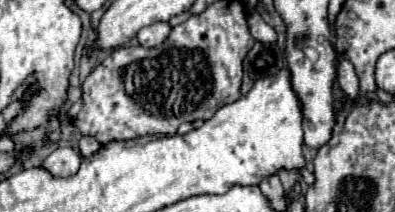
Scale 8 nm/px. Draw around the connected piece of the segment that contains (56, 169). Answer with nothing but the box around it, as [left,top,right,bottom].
[42,147,80,177]

